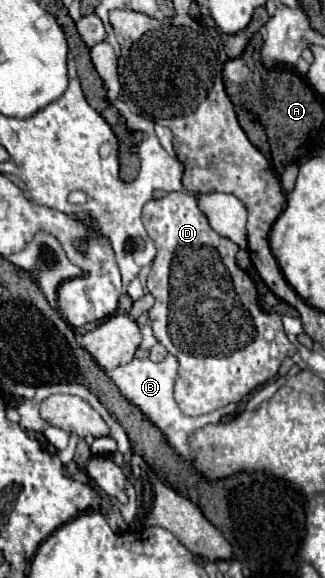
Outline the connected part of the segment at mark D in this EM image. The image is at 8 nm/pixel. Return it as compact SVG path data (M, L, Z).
M189 191L169 193L163 199L149 201L143 207L143 225L157 247L147 279L147 289L155 297L155 305L149 309L149 319L159 343L179 361L175 401L181 411L193 417L211 413L219 407L241 401L255 387L273 379L283 359L293 357L297 349L283 331L281 315L261 311L253 281L235 263L239 247L211 229L205 213L197 207L197 199Z

